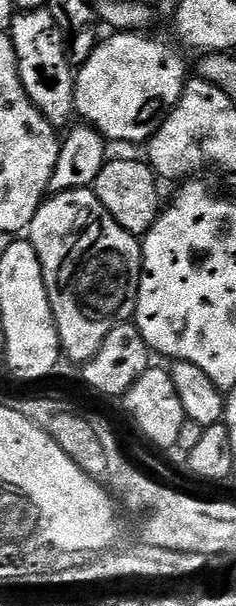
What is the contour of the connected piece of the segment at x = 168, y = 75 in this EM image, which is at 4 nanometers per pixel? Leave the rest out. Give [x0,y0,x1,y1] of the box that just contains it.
[76,31,187,142]

